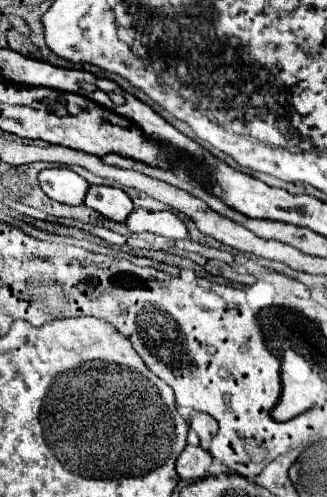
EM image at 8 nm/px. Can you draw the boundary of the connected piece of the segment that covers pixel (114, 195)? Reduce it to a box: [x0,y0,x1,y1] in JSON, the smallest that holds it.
[85,185,133,221]

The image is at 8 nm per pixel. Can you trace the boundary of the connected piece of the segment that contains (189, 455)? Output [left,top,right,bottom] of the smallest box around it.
[177,445,213,481]

